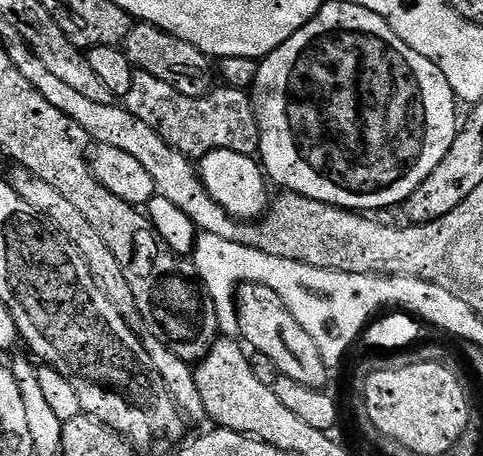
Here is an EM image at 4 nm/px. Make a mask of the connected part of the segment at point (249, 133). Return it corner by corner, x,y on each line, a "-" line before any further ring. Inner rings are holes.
139,69
132,75
132,87
124,98
124,108
136,115
136,119
148,123
164,143
185,157
200,159
212,151
236,151
240,157
254,157
260,143
260,127
251,94
246,91
234,93
234,117
230,117
230,97
218,92
211,91
204,97
180,95
180,91
168,87
164,79
156,79
156,75

